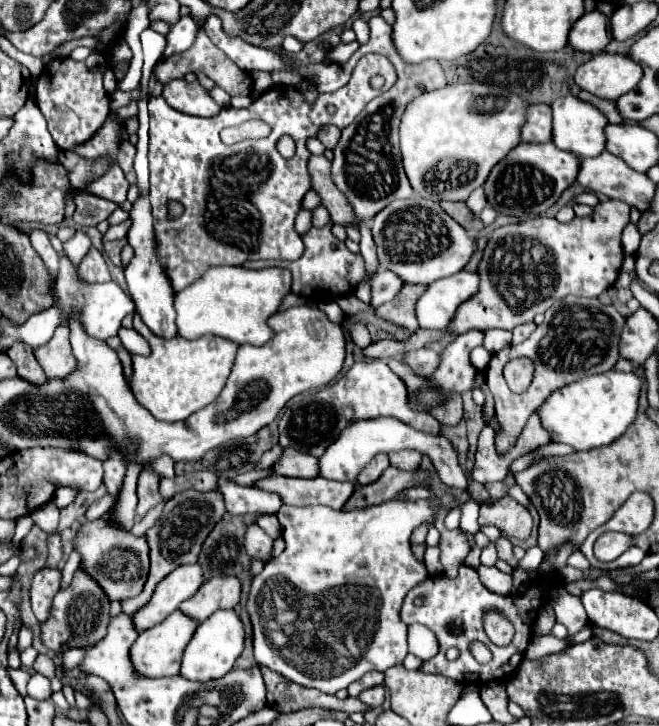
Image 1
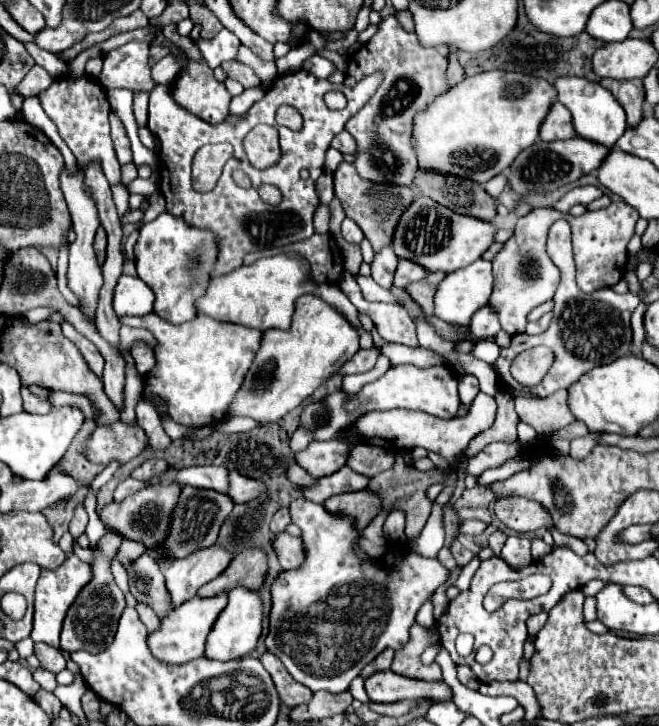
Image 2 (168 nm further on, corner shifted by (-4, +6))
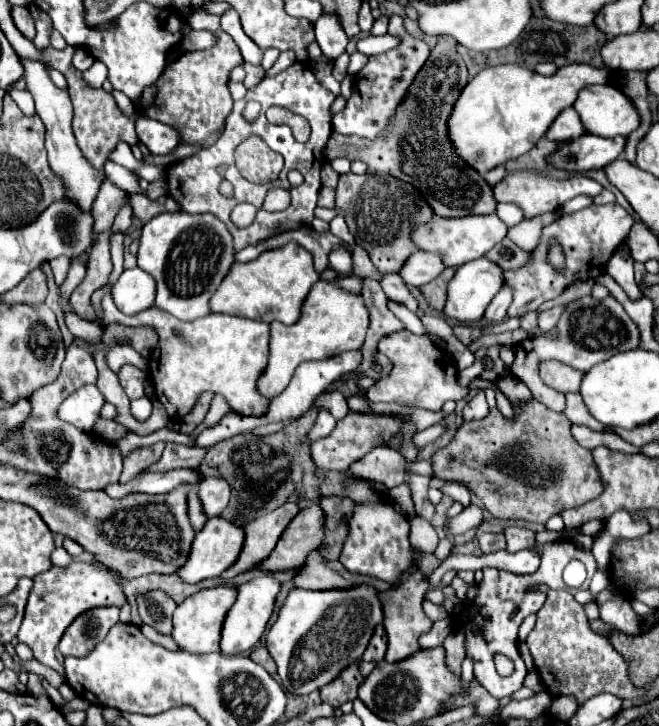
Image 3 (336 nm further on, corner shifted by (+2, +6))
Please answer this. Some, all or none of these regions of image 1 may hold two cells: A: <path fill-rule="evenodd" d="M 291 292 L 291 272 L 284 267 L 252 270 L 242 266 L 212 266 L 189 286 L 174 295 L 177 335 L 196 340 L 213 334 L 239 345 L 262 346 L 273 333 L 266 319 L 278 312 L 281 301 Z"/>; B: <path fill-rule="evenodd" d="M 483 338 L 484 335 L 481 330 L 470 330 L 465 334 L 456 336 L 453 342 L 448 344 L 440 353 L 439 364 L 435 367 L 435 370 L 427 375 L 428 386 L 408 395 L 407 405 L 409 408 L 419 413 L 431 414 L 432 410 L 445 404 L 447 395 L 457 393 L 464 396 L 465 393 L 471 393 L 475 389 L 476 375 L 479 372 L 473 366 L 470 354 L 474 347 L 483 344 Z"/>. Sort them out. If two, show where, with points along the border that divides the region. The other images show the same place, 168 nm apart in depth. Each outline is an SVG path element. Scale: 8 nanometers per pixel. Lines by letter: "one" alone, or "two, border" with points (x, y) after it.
A: one
B: one

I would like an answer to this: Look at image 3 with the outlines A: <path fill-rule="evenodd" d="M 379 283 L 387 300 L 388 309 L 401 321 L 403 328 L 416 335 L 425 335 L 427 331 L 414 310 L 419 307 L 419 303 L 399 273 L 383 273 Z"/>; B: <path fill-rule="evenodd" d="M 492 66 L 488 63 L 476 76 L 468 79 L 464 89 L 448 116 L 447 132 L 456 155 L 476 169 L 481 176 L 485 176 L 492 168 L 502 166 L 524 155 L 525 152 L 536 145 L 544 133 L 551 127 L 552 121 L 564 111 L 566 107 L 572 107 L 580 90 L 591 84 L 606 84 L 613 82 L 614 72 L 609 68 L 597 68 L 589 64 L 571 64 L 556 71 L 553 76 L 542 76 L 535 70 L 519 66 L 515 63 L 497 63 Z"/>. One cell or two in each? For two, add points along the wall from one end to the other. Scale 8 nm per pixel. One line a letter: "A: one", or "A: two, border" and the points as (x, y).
A: two, border (387, 300), (396, 300), (413, 309)
B: one

